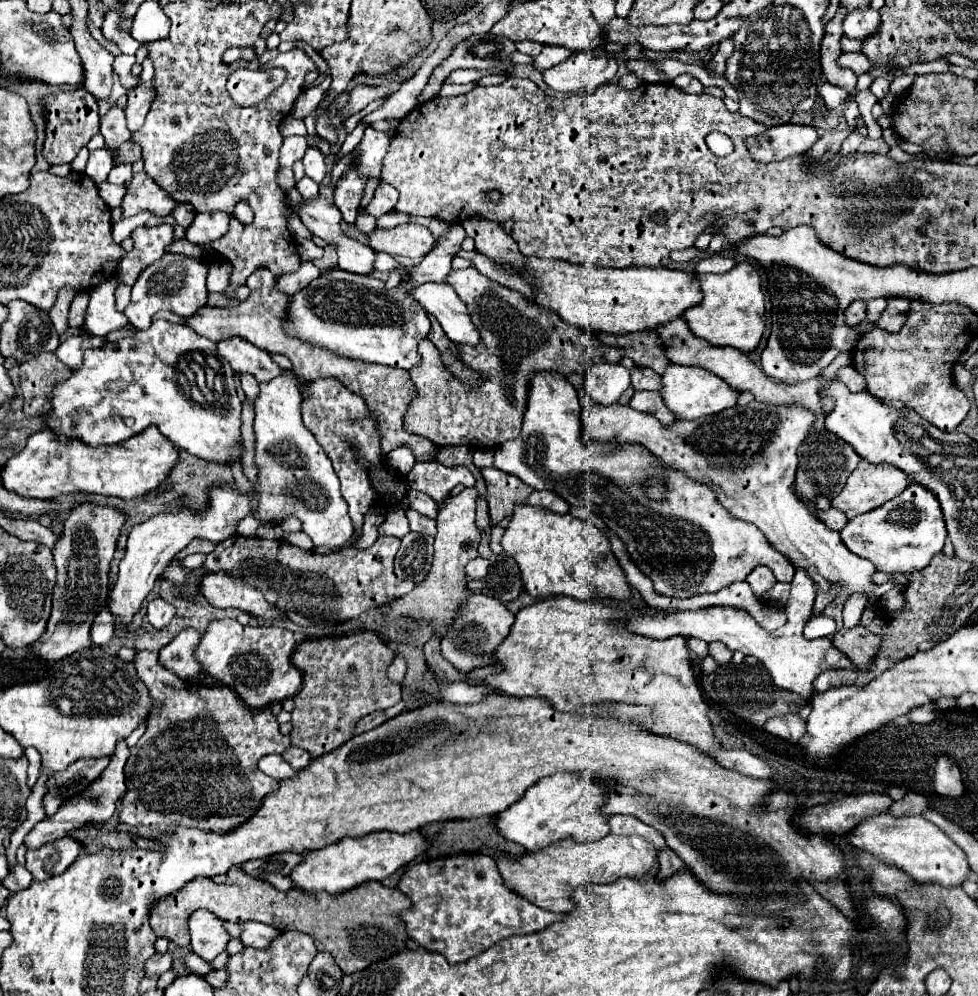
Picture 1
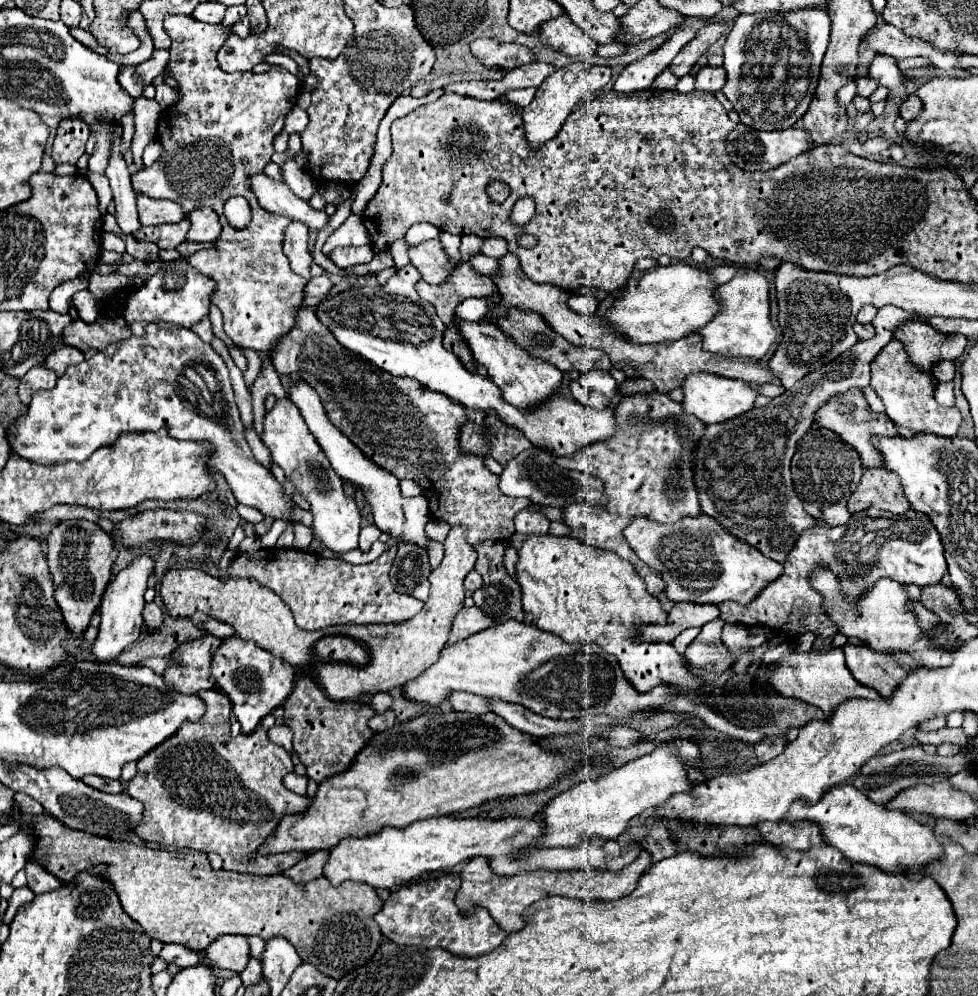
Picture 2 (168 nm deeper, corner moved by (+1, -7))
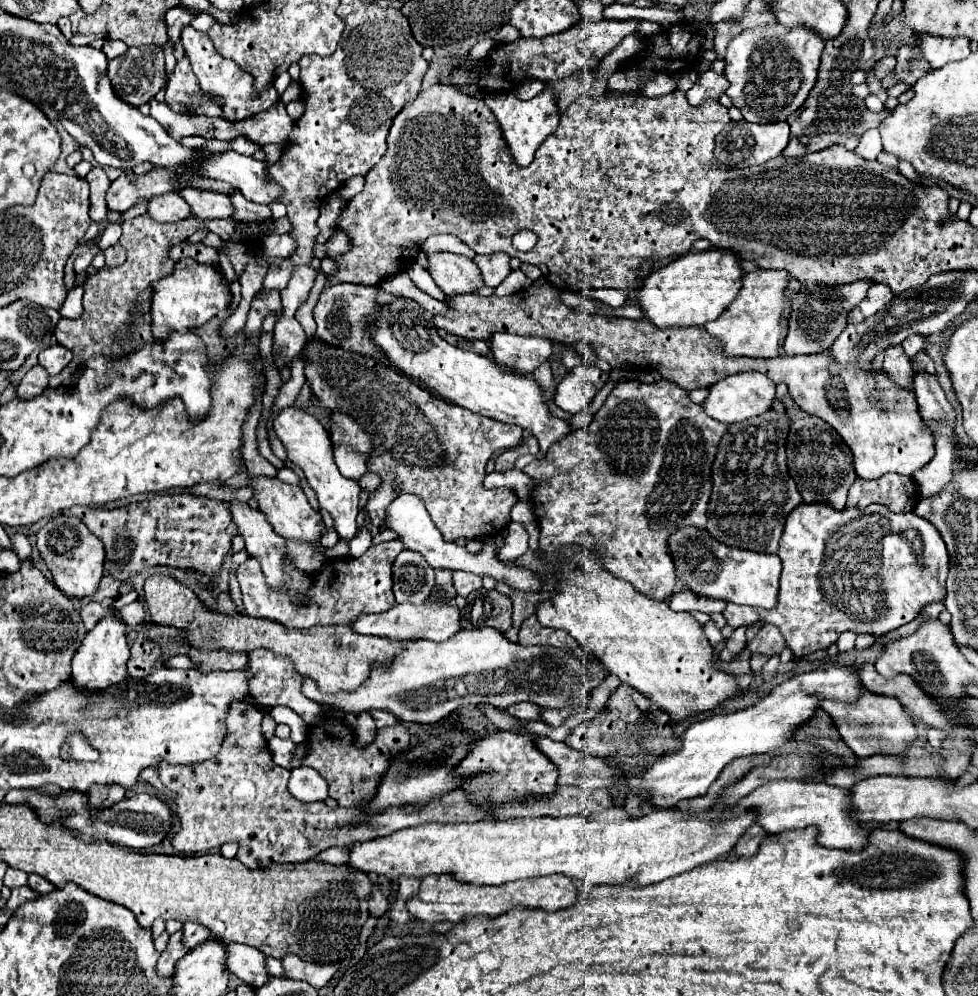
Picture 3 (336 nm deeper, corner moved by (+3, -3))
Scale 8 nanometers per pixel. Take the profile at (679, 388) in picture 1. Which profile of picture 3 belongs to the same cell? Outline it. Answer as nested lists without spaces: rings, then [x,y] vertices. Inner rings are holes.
[[[742,372],[742,374],[732,374],[716,382],[710,388],[710,396],[702,404],[702,408],[714,420],[734,424],[734,422],[742,422],[742,420],[760,416],[762,412],[768,412],[772,408],[772,402],[774,402],[774,382],[770,382],[768,376],[758,374],[758,372]]]

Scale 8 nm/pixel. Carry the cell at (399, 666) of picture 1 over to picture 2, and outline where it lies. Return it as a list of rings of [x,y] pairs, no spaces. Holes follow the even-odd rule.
[[[378,692],[378,694],[374,694],[372,696],[372,708],[380,714],[380,712],[384,712],[384,710],[388,710],[390,706],[392,706],[392,702],[394,702],[394,696],[390,694],[390,692]]]

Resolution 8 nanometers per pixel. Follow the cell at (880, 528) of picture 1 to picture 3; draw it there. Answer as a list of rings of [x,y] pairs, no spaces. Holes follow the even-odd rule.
[[[800,504],[786,516],[784,532],[780,538],[778,556],[782,560],[780,596],[778,608],[742,608],[742,605],[726,604],[722,616],[732,628],[750,626],[754,622],[766,622],[780,628],[786,646],[796,660],[812,656],[816,650],[824,650],[838,640],[846,630],[854,634],[872,634],[876,638],[912,622],[920,610],[932,602],[944,602],[946,576],[948,576],[948,552],[940,538],[940,532],[914,512],[896,514],[882,504],[872,504],[864,510],[844,508],[834,510],[828,504]]]

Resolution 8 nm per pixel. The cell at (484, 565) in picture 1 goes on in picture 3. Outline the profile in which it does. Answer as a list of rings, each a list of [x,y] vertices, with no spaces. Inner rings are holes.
[[[454,572],[452,582],[454,582],[454,588],[458,590],[458,594],[464,596],[464,598],[466,598],[470,592],[482,588],[482,578],[480,578],[480,576],[474,576],[474,574],[470,574],[470,572]]]

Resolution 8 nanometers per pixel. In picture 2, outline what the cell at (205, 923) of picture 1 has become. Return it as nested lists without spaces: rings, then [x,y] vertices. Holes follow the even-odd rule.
[[[218,936],[206,950],[204,958],[214,968],[226,968],[232,972],[242,972],[248,958],[250,948],[244,936]]]

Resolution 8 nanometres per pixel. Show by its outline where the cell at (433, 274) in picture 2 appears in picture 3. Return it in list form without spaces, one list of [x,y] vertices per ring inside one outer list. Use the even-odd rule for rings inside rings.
[[[442,252],[442,254],[430,254],[428,262],[430,262],[430,276],[434,278],[436,286],[448,296],[474,294],[484,286],[482,272],[474,264],[474,260]]]

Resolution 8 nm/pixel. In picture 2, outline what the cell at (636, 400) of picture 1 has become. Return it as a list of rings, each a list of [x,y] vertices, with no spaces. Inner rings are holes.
[[[660,392],[620,398],[616,406],[616,420],[618,432],[612,440],[582,448],[568,458],[558,458],[558,464],[564,468],[598,476],[608,494],[606,508],[588,504],[566,506],[562,522],[572,528],[572,538],[578,538],[588,546],[612,550],[622,560],[628,560],[636,574],[646,582],[648,592],[658,596],[664,590],[662,578],[632,552],[622,530],[630,524],[632,516],[644,516],[656,522],[676,522],[684,516],[696,516],[702,512],[692,482],[692,450],[704,434],[704,424],[694,416],[688,416],[678,402]]]

